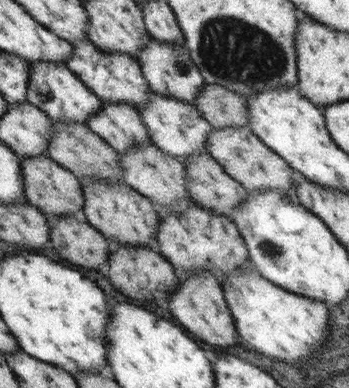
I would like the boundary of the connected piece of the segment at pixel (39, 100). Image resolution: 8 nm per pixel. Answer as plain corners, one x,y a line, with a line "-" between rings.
65,61
31,62
31,83
29,101
50,114
54,121
76,121
90,123
90,119
104,107
104,99
99,97
89,85
75,74

